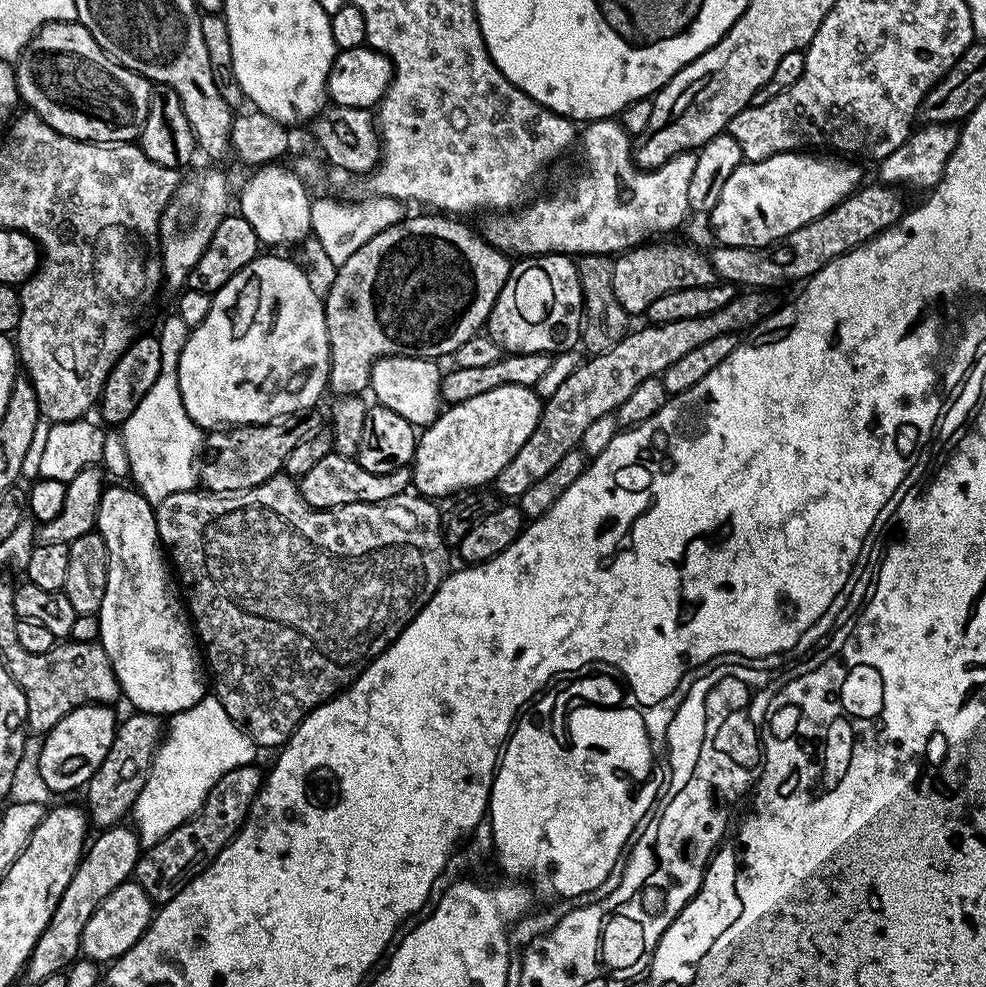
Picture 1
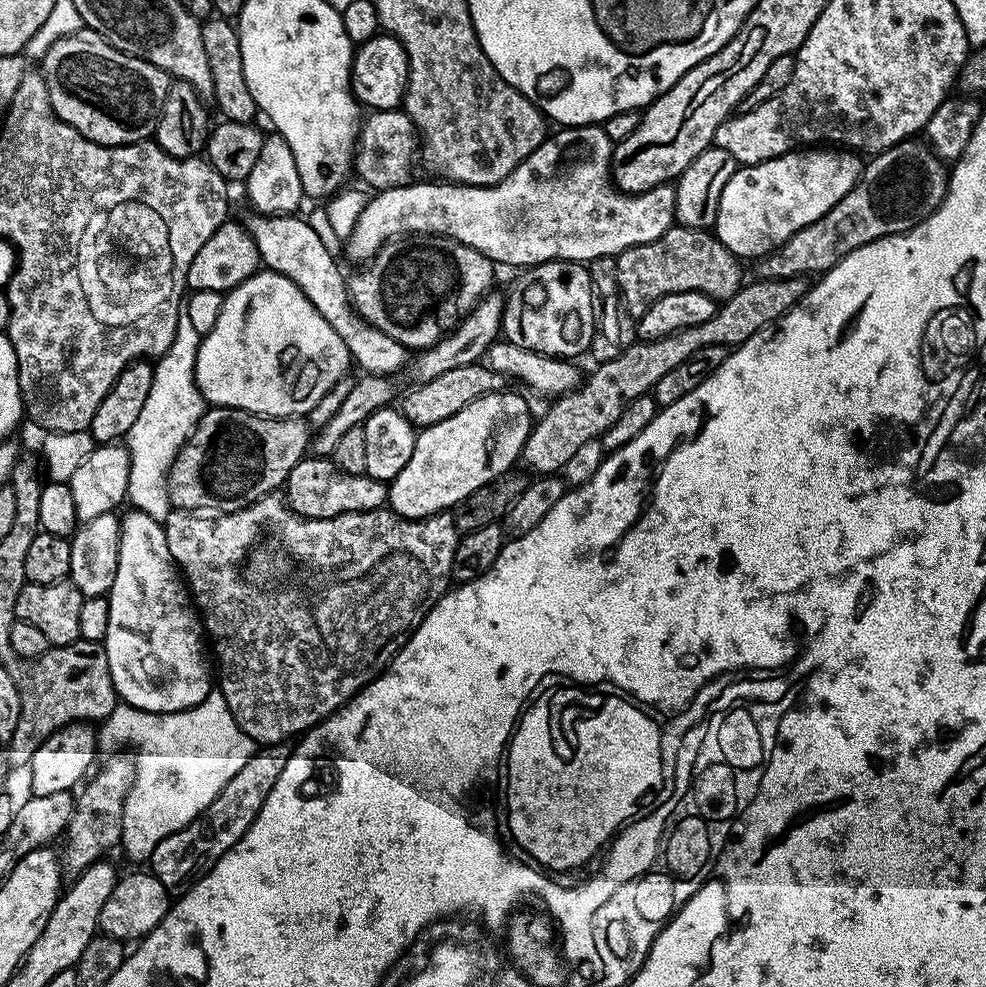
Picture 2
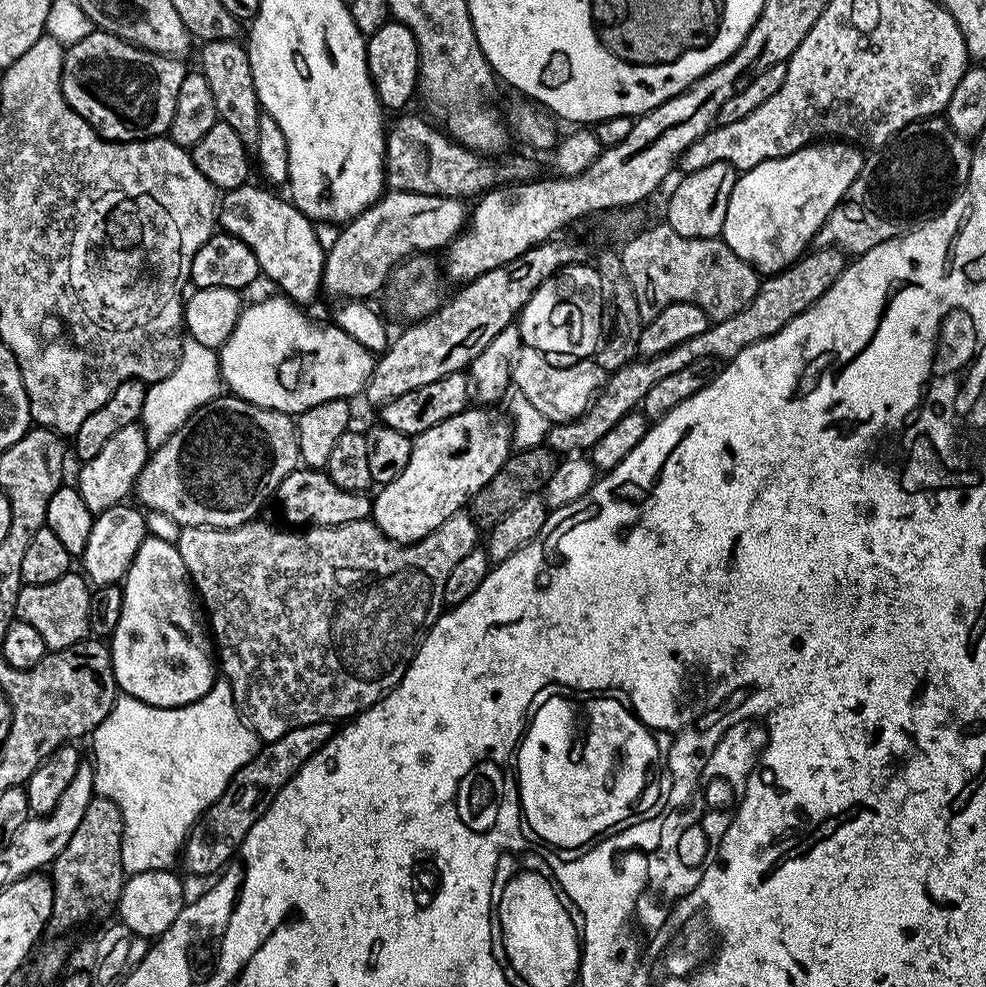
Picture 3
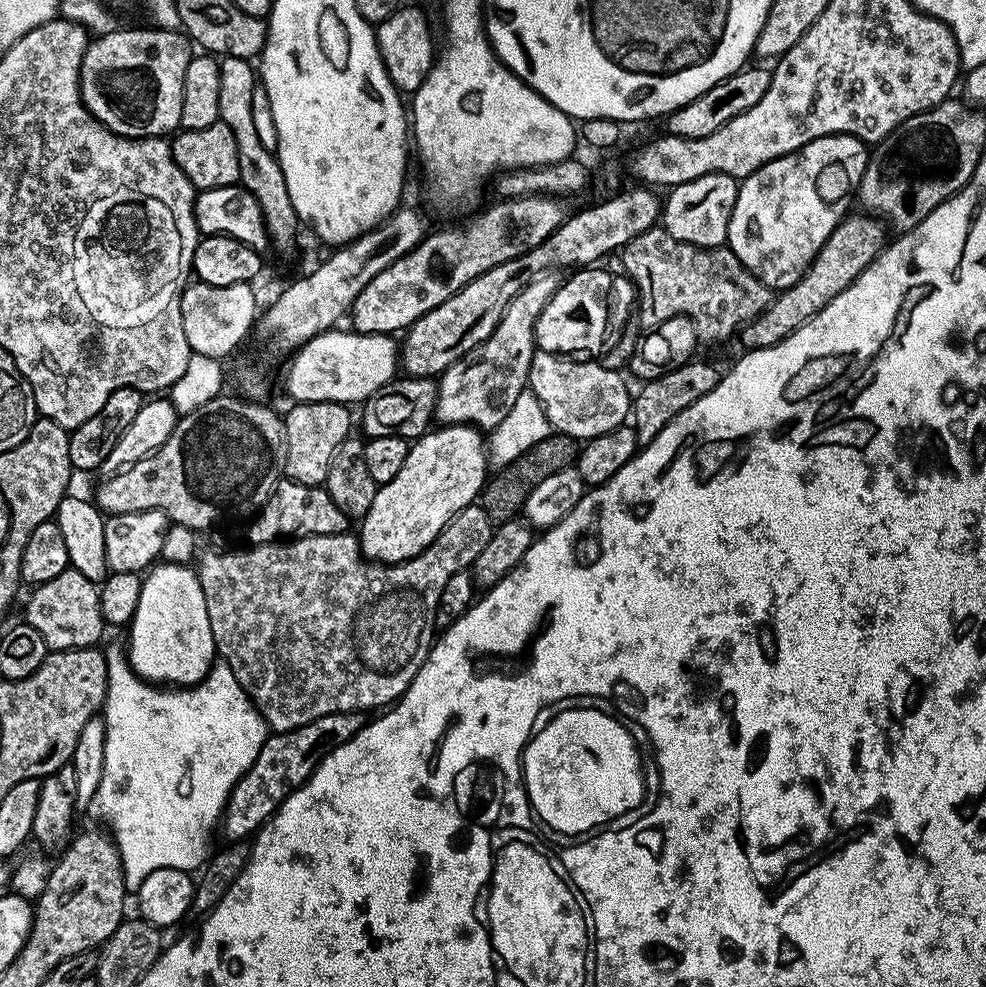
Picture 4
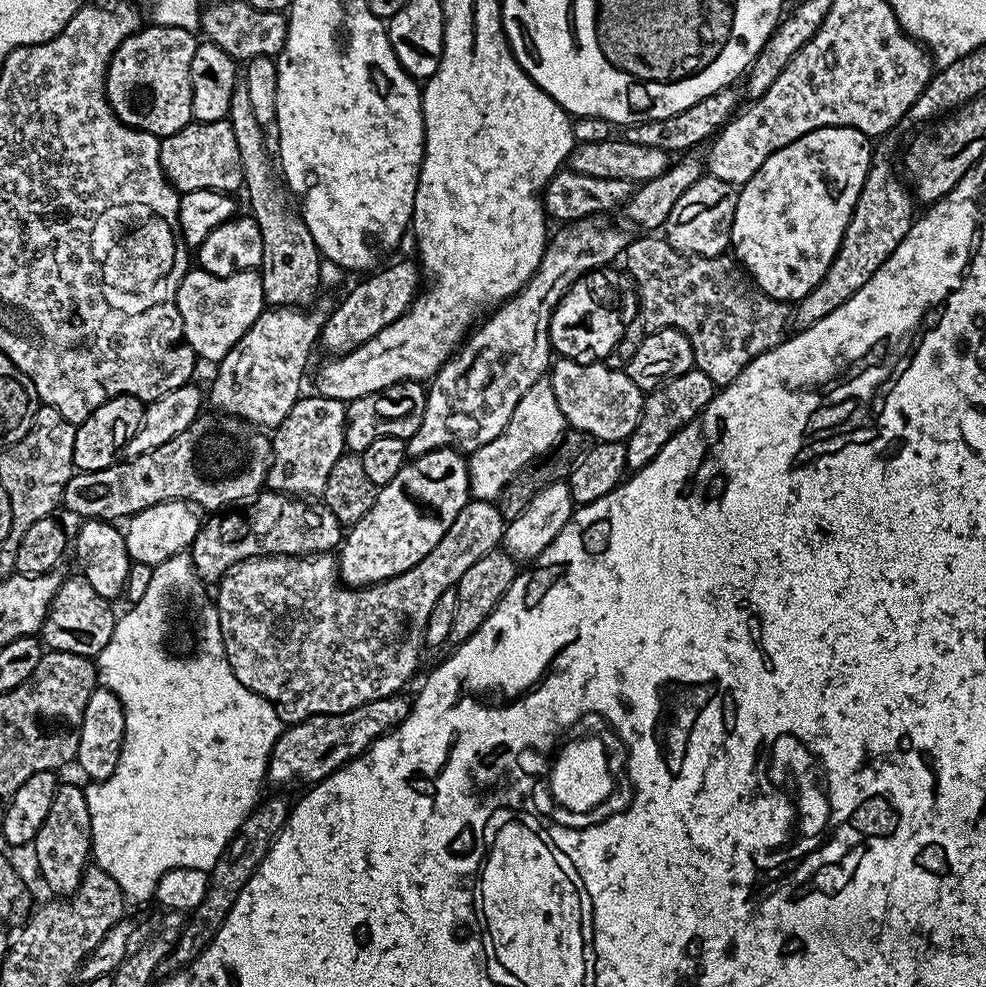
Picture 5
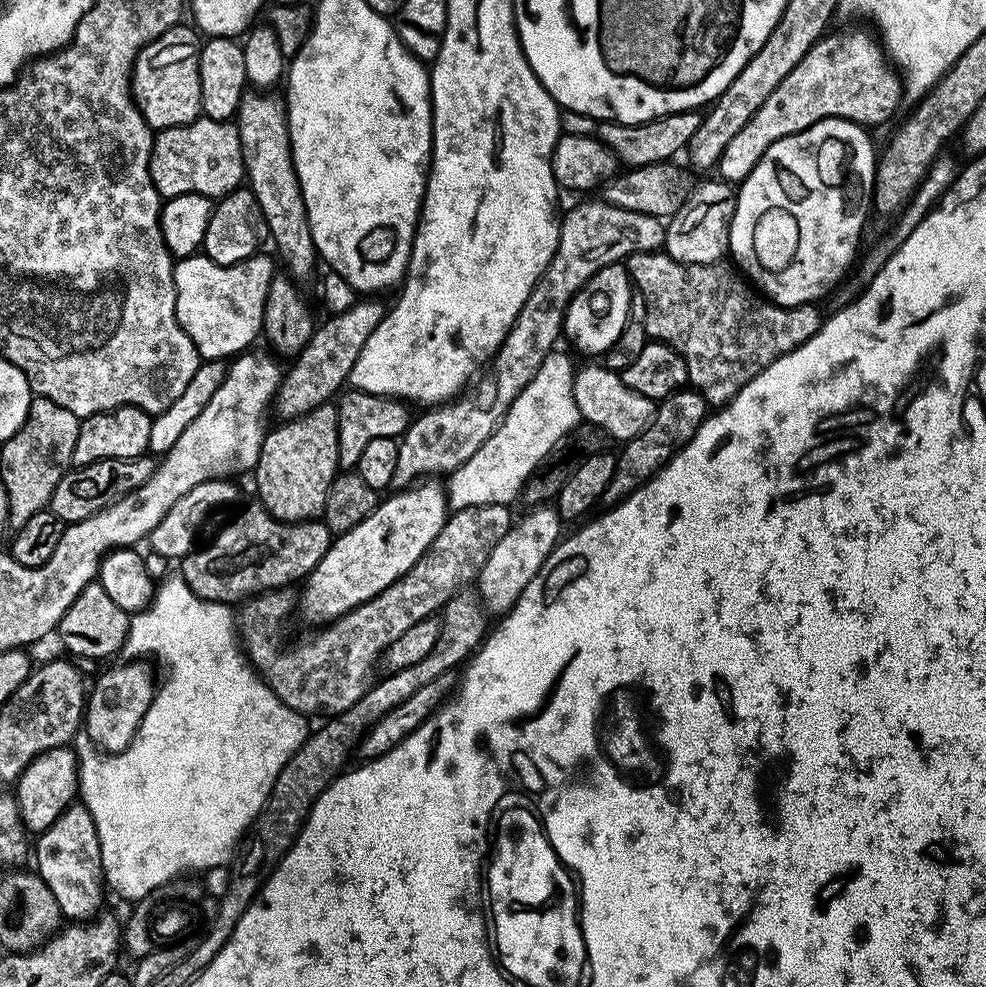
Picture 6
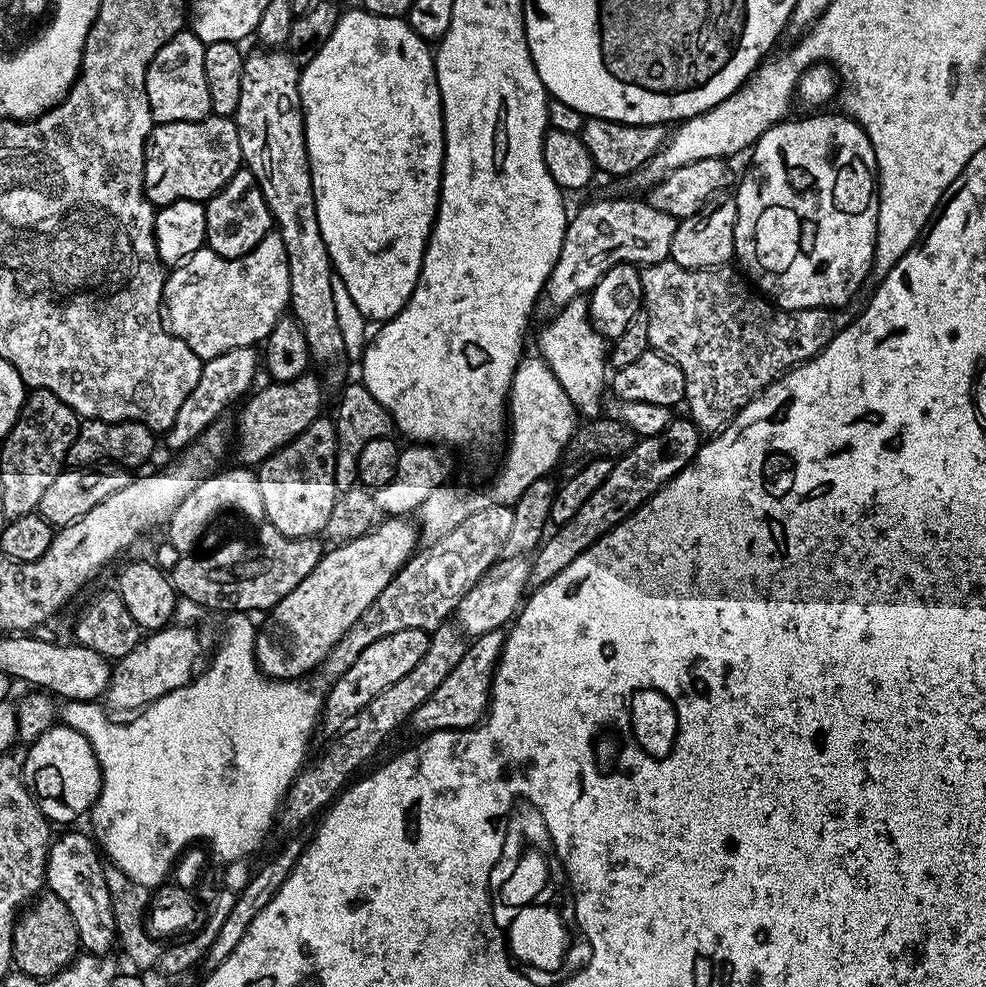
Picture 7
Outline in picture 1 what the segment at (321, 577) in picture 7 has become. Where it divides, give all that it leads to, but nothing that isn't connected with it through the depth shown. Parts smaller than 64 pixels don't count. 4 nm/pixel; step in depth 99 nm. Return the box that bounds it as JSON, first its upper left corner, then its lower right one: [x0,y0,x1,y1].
[410,386,542,498]

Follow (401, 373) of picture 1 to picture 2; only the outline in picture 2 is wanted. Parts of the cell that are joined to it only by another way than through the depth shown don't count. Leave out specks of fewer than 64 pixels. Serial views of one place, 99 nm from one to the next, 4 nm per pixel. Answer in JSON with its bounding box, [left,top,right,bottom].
[246,214,410,376]

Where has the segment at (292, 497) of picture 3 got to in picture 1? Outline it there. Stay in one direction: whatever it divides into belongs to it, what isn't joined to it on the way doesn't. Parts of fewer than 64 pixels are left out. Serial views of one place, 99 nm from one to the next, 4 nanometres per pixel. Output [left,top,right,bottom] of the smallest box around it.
[298,450,411,508]

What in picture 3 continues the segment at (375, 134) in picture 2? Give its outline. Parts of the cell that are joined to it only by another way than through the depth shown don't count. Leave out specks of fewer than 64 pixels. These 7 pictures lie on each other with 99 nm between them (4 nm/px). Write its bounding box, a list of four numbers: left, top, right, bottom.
[384,114,541,200]

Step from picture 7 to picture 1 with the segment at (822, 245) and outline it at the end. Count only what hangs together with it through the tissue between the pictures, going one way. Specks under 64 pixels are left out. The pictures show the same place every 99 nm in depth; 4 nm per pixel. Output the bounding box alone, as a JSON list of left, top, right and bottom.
[710,150,861,248]

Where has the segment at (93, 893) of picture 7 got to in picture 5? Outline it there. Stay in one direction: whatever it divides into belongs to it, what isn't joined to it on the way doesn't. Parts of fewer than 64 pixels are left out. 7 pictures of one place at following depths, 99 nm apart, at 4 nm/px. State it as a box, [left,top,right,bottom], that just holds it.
[34,783,92,897]

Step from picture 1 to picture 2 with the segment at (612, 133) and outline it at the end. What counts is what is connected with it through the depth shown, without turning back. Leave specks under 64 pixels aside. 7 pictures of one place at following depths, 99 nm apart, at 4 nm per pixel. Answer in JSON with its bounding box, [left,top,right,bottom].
[346,124,676,270]

